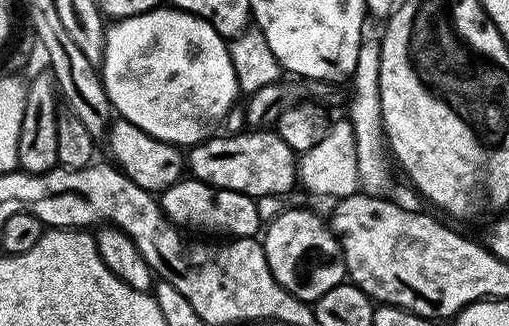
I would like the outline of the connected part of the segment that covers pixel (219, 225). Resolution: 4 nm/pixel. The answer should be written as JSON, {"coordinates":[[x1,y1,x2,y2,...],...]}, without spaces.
{"coordinates":[[183,177,160,193,159,205,173,225,188,231,219,233,218,236,234,239,236,237,255,237,260,234,263,222,258,213,256,198,243,192,219,188,192,177]]}

